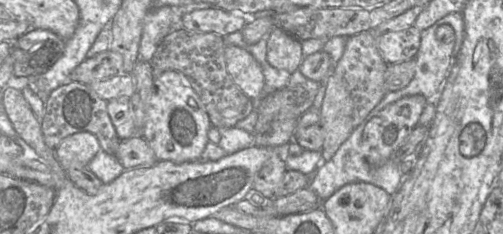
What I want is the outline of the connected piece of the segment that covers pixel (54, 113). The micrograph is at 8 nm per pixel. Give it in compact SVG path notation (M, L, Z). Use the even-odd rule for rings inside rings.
M70 82L54 89L46 99L41 120L45 144L55 151L66 137L79 132L89 132L97 138L102 151L115 155L121 139L108 115L107 103L90 86L80 82Z

